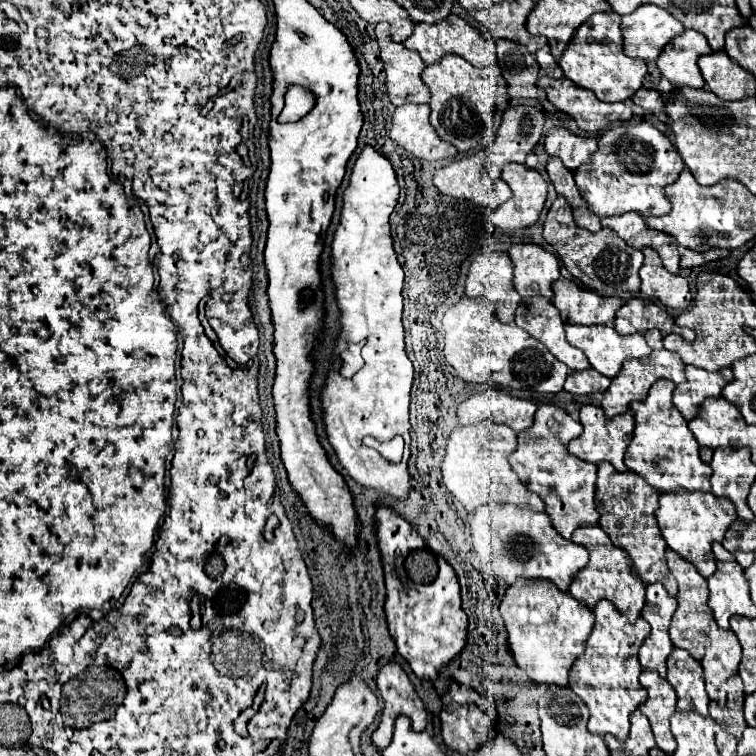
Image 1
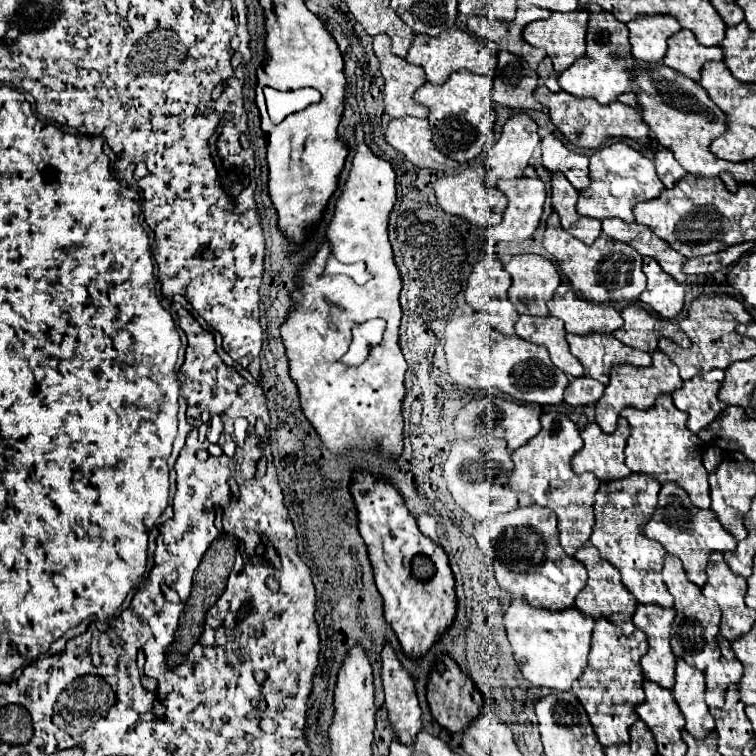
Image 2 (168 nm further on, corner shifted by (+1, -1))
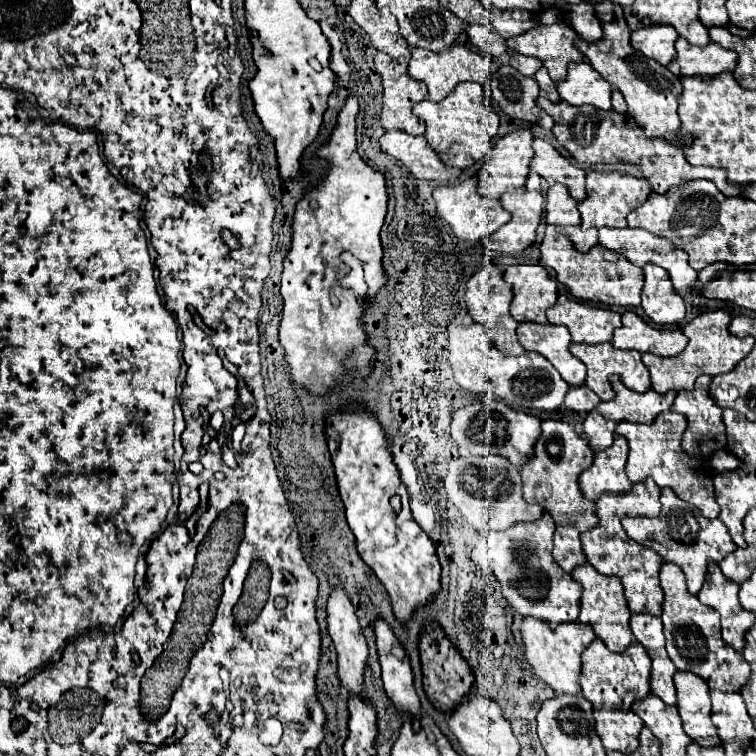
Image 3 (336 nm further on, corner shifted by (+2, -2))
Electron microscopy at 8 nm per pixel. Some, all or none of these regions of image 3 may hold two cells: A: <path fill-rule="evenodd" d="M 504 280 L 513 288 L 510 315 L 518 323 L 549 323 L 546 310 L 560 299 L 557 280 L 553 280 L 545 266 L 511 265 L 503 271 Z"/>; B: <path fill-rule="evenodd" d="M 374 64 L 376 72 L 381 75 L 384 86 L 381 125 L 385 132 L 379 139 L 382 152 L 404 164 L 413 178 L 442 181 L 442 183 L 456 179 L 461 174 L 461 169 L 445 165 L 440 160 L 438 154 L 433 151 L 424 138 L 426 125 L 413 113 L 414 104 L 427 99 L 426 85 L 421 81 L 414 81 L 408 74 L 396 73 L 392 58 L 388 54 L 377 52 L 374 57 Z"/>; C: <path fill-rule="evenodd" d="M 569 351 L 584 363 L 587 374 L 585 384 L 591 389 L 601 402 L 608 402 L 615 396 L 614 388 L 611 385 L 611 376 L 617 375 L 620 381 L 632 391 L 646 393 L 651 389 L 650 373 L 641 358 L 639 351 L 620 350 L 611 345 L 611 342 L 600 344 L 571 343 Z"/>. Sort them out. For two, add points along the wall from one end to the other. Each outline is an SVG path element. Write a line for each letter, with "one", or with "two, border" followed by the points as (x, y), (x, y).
A: one
B: two, border (385, 132), (396, 129), (403, 130), (409, 134), (423, 136)
C: one

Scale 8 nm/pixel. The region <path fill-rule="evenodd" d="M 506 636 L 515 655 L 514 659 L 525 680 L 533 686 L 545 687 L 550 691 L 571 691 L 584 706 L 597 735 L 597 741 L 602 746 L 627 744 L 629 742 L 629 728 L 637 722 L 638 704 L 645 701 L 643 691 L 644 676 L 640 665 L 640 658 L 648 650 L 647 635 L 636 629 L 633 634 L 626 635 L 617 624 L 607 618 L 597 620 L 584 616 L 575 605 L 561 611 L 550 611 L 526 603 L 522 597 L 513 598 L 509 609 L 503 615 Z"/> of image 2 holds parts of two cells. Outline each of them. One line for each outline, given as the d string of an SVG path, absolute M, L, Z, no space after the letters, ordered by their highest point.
M517 597L511 601L503 621L523 678L533 686L550 691L570 691L588 664L594 618L582 615L575 605L561 611L550 611L549 608L531 606L526 599Z
M607 618L595 620L588 664L570 691L584 706L597 741L604 747L627 744L630 739L629 728L640 720L636 707L645 701L640 658L647 650L647 635L642 630L636 629L633 634L626 635L620 626Z

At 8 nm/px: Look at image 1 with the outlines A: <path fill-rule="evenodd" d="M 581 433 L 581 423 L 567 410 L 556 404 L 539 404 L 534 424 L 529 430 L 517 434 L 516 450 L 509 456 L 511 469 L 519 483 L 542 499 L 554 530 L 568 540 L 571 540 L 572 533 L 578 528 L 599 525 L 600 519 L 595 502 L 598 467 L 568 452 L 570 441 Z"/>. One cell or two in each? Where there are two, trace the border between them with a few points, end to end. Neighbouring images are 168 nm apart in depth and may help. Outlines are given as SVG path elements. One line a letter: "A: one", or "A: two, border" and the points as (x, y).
A: one

